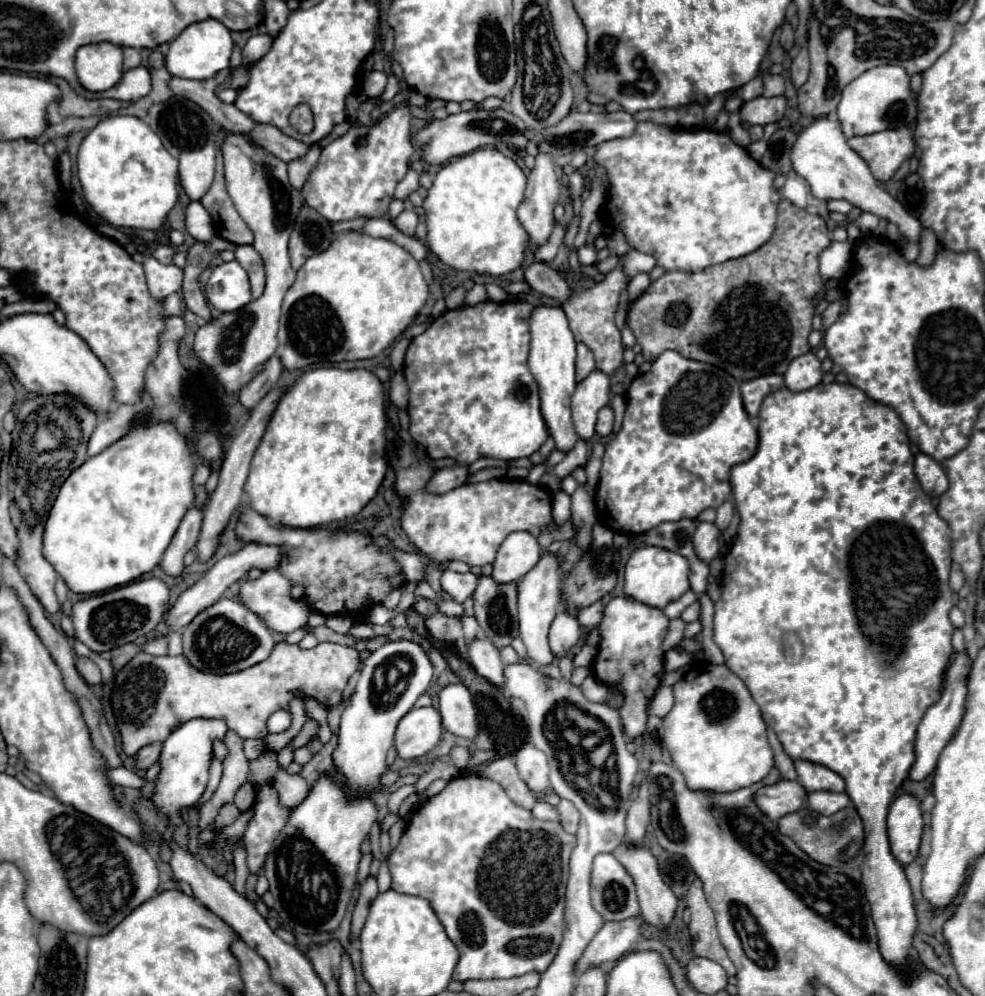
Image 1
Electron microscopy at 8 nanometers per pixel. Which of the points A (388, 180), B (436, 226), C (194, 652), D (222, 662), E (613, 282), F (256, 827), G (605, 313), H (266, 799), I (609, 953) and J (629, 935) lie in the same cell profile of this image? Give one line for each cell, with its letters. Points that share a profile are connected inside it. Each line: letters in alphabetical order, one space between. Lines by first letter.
A
B
C D
E G
F H
I J

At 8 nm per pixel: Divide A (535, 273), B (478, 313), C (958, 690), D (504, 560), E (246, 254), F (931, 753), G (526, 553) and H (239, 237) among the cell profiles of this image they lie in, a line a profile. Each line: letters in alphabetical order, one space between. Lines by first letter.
A
B
C F
D G
E
H

